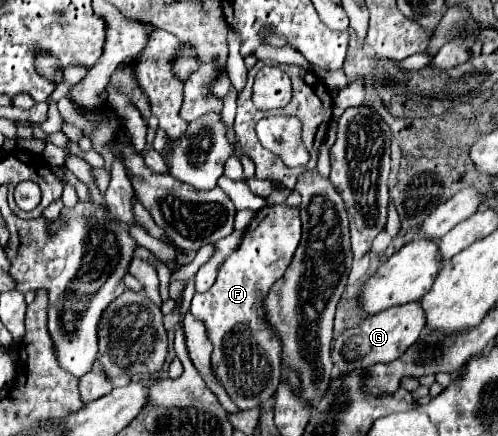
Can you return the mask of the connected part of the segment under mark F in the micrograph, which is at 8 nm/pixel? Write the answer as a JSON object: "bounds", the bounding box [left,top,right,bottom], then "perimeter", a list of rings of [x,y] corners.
{"bounds":[189,204,301,410],"perimeter":[[[287,204],[261,208],[247,226],[239,248],[219,264],[215,284],[191,300],[189,312],[205,324],[207,338],[213,344],[211,370],[239,410],[259,408],[275,394],[281,382],[283,344],[267,320],[265,298],[267,288],[291,264],[299,240],[301,220],[297,208],[287,208]]]}

